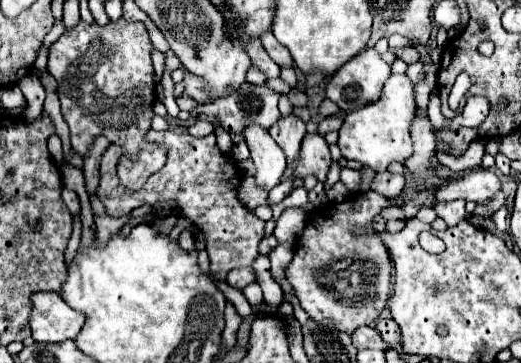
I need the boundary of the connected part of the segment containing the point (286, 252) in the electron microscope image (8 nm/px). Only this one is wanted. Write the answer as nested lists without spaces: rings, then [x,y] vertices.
[[[277,245],[277,247],[269,253],[269,259],[271,259],[271,275],[273,275],[273,279],[281,285],[283,293],[295,295],[295,293],[293,293],[293,287],[289,287],[289,281],[287,281],[287,277],[285,277],[285,267],[287,267],[289,261],[293,259],[293,245]]]

